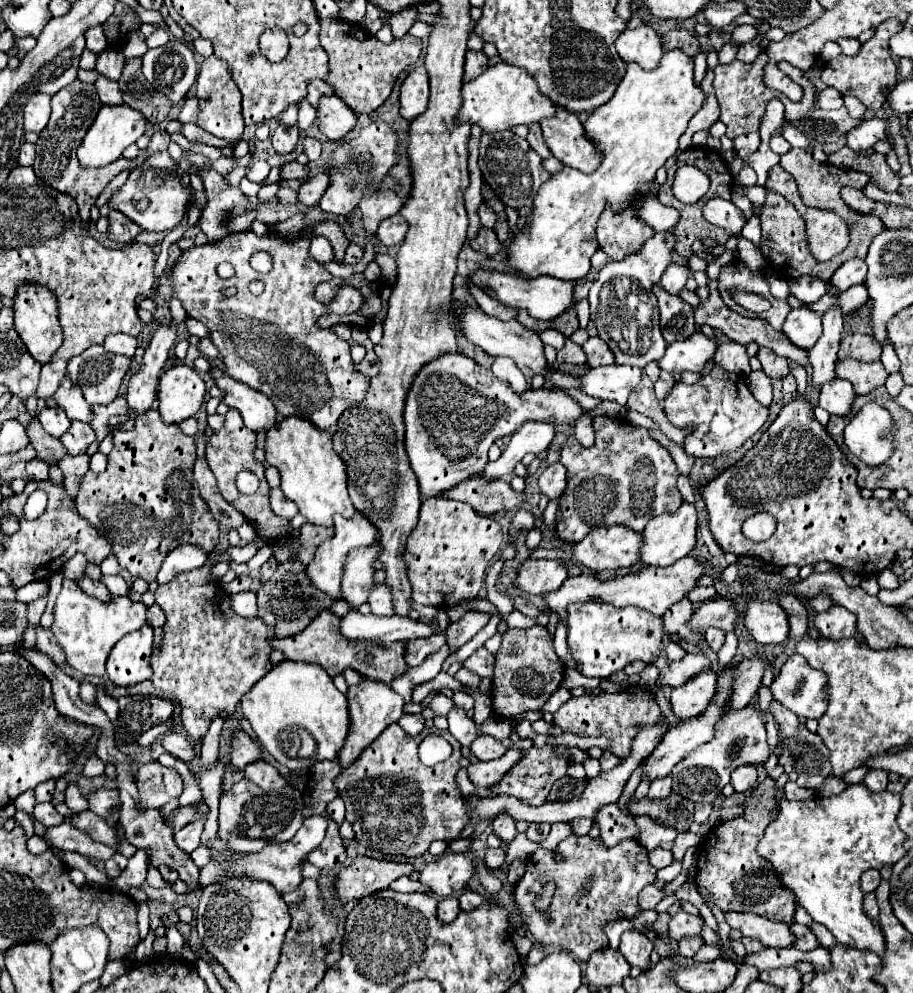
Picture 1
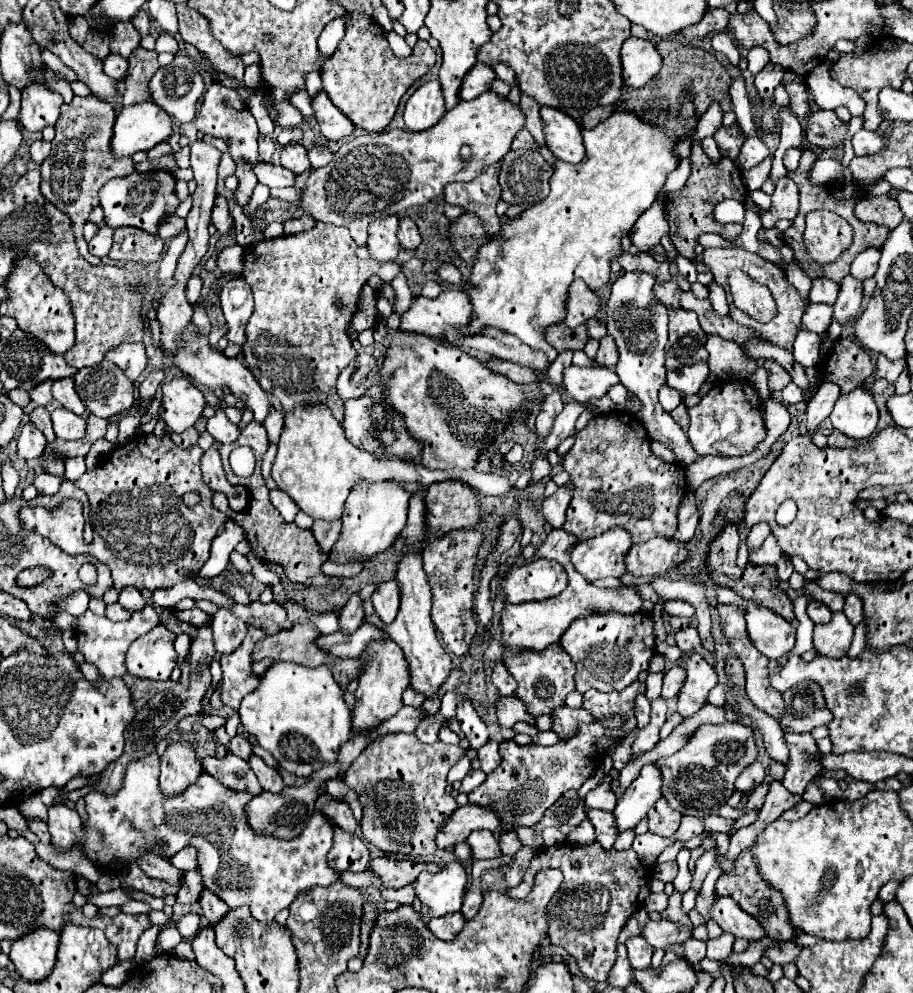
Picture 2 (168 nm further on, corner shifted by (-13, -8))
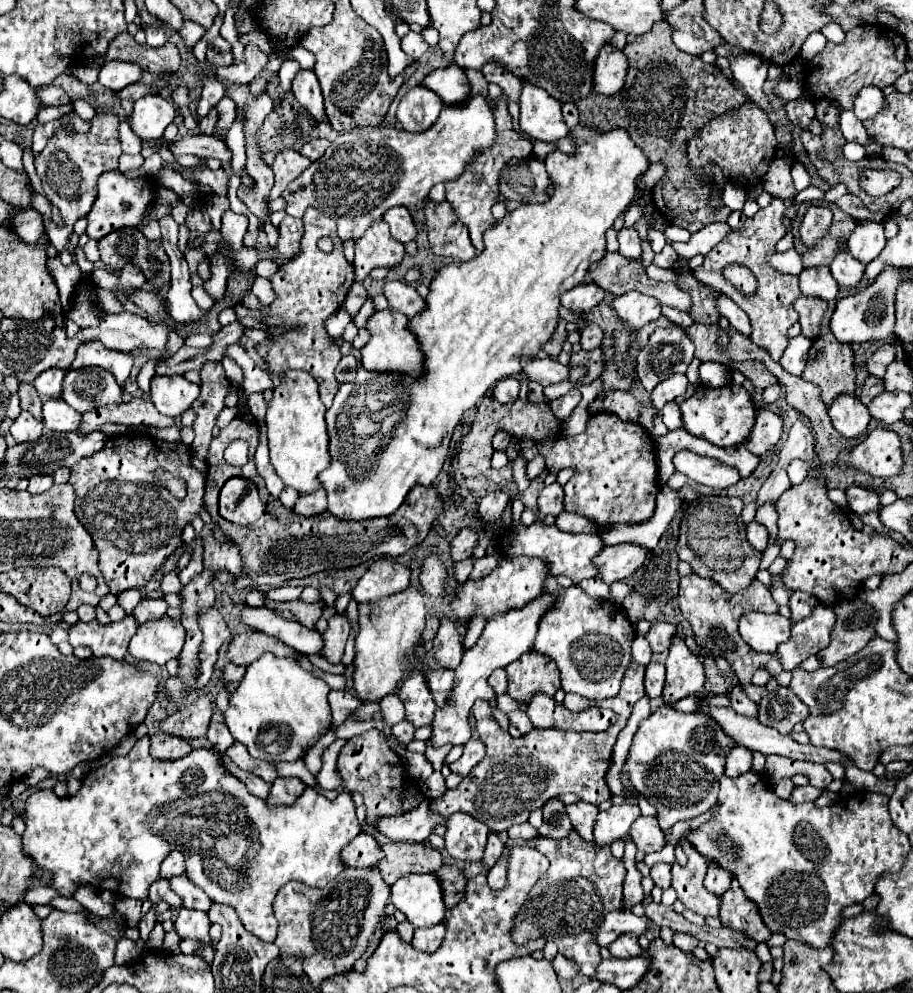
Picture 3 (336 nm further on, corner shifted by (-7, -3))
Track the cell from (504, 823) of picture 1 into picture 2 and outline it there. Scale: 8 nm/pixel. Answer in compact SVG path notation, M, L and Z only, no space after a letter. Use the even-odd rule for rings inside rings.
M514 831L502 833L502 837L500 837L500 841L498 841L498 843L500 843L500 853L502 853L502 855L514 855L514 853L522 847Z

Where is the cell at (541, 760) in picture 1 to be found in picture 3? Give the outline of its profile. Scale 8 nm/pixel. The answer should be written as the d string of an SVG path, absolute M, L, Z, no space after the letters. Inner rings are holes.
M632 662L624 674L622 690L614 698L604 702L590 702L588 698L576 700L572 694L566 694L564 706L568 710L582 710L590 706L604 706L618 712L618 722L606 732L564 732L564 730L532 730L520 738L512 738L504 732L490 714L490 704L476 700L472 712L476 718L476 732L486 744L486 758L458 784L456 790L448 790L442 798L432 800L432 812L448 818L454 812L464 812L480 822L484 822L492 832L504 832L512 824L522 824L528 820L532 810L542 808L542 804L566 792L578 794L584 802L600 804L610 800L610 788L604 782L604 776L610 768L612 746L626 726L634 702L638 702L644 692L644 672L642 664ZM618 700L618 704L616 704ZM548 776L548 778L546 778Z

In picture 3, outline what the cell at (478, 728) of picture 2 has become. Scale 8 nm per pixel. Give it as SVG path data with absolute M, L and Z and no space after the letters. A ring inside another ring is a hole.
M438 668L426 672L426 682L430 684L430 692L438 706L446 706L446 698L450 698L450 690L454 684L454 670Z

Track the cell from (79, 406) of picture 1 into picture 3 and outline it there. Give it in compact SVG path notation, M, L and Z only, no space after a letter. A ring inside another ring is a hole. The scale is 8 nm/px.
M60 368L46 370L46 372L42 372L42 374L34 380L34 388L38 390L40 396L46 396L46 398L60 398L64 374L66 374L66 372L60 370Z

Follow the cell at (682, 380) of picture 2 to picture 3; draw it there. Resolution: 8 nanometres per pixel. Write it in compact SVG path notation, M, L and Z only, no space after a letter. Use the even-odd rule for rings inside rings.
M674 374L666 378L652 390L652 404L660 410L666 402L674 400L676 396L682 396L686 392L686 386L688 386L688 378L684 374Z

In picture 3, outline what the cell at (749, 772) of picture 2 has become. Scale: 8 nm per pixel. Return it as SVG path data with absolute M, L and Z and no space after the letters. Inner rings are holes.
M736 746L726 756L726 776L730 776L730 778L746 774L750 770L750 766L752 766L752 752L742 746Z

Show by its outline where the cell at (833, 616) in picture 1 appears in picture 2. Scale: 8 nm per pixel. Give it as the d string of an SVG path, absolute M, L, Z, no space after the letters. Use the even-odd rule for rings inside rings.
M842 611L832 613L830 623L824 625L814 625L814 649L818 651L818 655L824 657L844 657L850 643L854 637L854 627L852 623L846 619L846 615Z

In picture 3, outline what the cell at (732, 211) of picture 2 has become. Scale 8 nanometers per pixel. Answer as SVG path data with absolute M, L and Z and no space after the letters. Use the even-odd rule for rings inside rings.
M724 182L722 202L724 202L730 210L742 210L742 206L744 206L744 202L746 202L746 192L742 190L742 186L734 186L734 182Z

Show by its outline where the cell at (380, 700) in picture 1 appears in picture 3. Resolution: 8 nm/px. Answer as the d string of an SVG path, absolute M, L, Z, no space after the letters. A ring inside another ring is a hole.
M406 588L404 592L366 602L358 606L360 632L356 636L356 654L354 654L354 690L362 702L380 702L390 694L406 672L406 658L414 654L416 644L424 630L426 602L416 588Z

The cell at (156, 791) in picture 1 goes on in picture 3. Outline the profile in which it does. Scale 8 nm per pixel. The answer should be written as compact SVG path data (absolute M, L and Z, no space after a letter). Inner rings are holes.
M154 734L150 754L154 760L178 760L190 754L192 746L188 740L172 734Z

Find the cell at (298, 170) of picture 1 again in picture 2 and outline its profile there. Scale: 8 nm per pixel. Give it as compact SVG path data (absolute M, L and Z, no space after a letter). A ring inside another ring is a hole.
M256 161L252 169L254 169L254 175L258 177L258 183L264 183L268 187L292 187L296 179L288 169L280 165L264 163L264 161Z

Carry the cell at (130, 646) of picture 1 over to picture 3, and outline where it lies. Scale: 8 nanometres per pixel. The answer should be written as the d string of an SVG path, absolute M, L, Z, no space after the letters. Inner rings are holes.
M170 616L140 624L130 640L128 652L134 660L146 660L164 666L168 660L178 658L184 646L184 628Z

